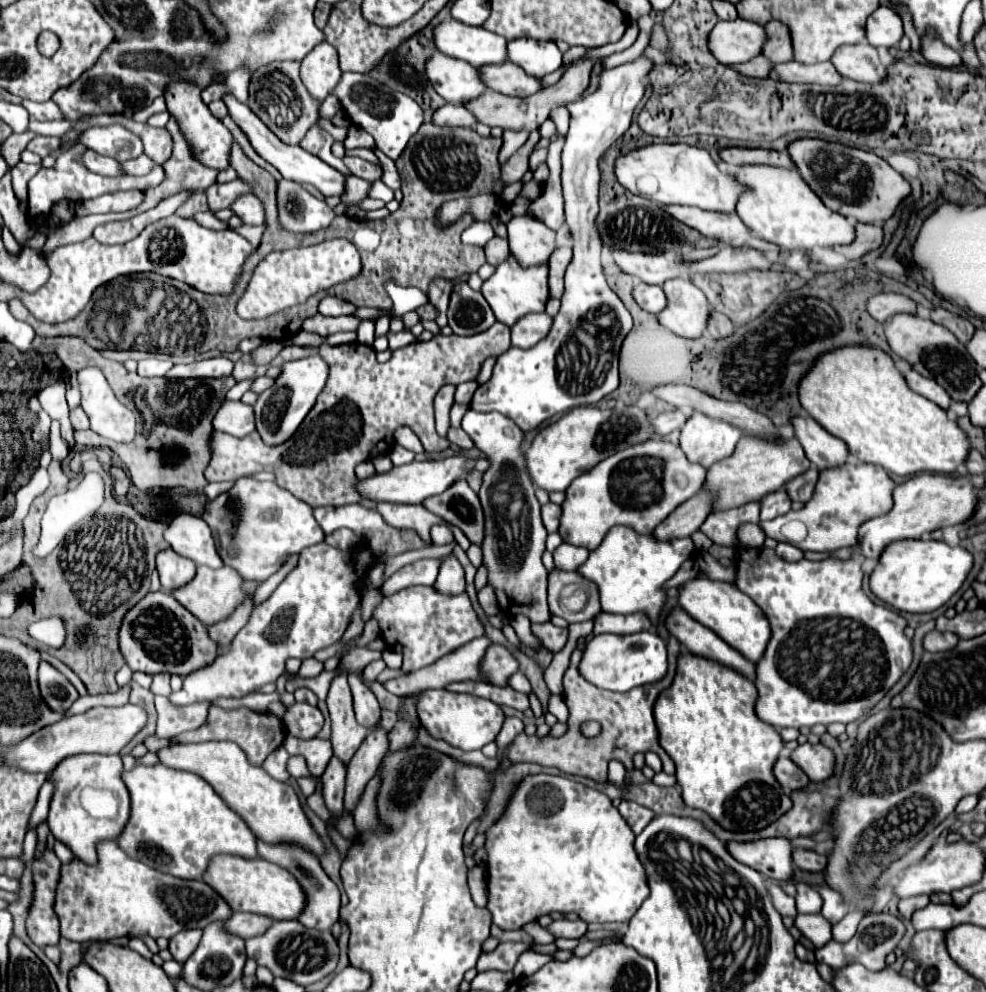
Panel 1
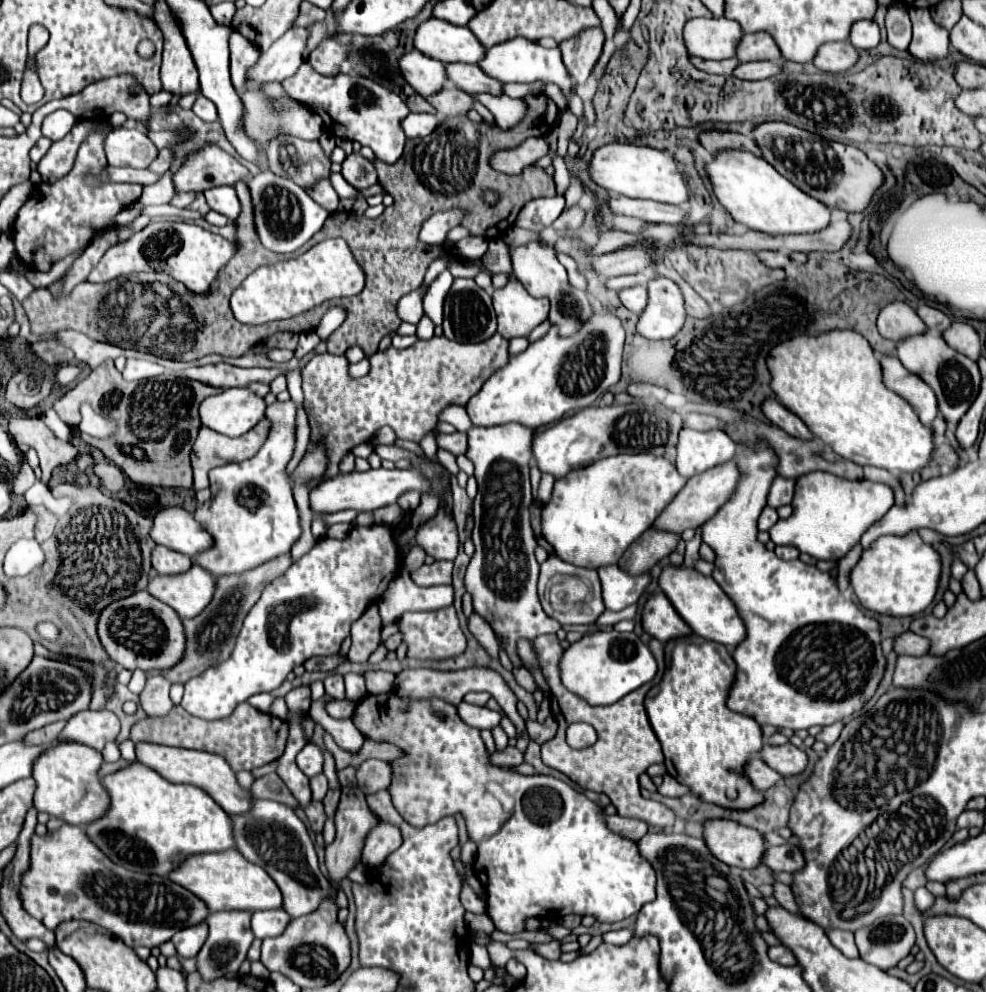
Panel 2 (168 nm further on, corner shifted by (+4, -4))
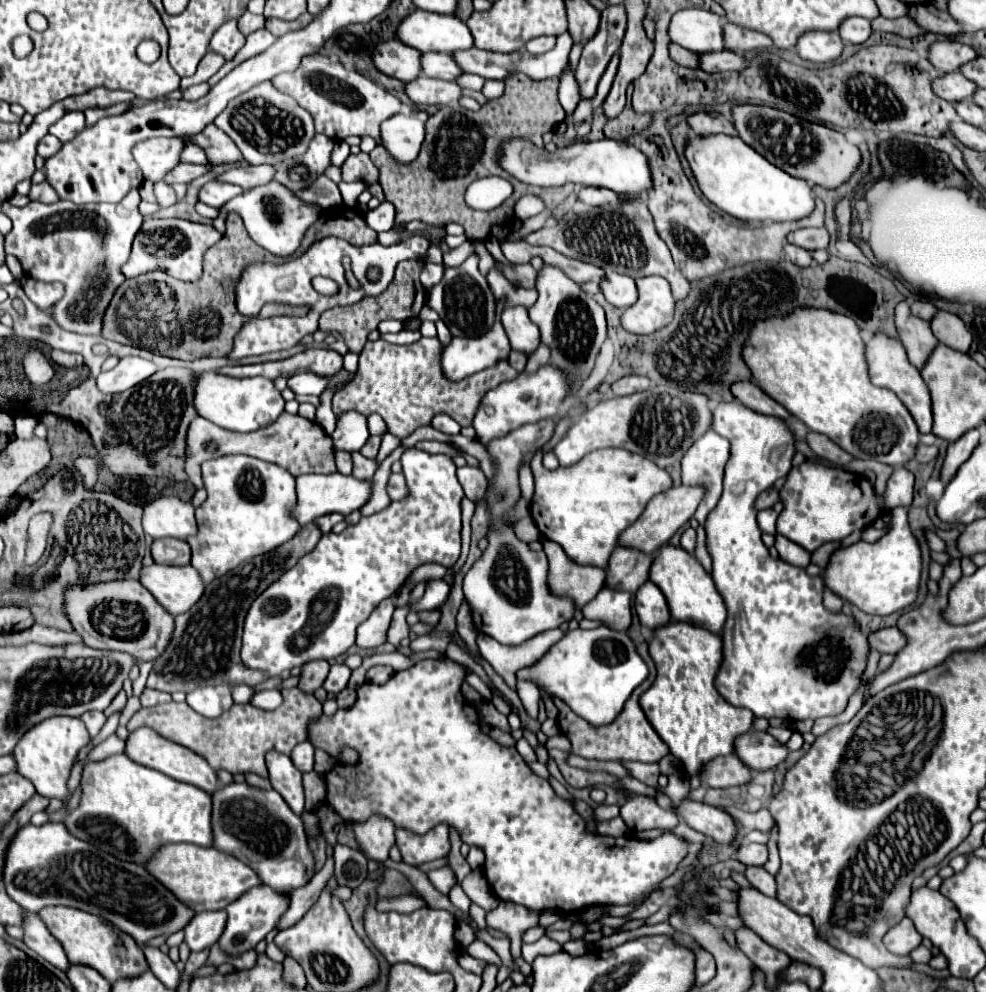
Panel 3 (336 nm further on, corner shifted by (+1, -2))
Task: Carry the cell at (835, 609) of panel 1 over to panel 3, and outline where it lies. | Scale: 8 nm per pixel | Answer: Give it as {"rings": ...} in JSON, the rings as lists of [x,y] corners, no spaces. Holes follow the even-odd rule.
{"rings":[[[719,402],[713,410],[713,430],[731,442],[731,458],[725,466],[725,484],[719,504],[709,512],[705,522],[707,552],[713,560],[713,582],[721,594],[727,620],[721,632],[723,660],[715,676],[719,694],[741,708],[749,708],[755,716],[783,718],[783,720],[817,720],[821,716],[835,716],[845,710],[849,696],[857,690],[859,678],[865,670],[869,646],[867,636],[861,634],[859,624],[845,614],[833,614],[823,606],[823,580],[821,576],[807,576],[803,568],[791,566],[781,558],[771,558],[761,542],[757,526],[757,510],[753,508],[759,492],[771,488],[775,480],[787,476],[795,456],[795,438],[785,420],[765,416],[749,410],[739,402]],[[775,448],[785,448],[777,462],[771,462]]]}

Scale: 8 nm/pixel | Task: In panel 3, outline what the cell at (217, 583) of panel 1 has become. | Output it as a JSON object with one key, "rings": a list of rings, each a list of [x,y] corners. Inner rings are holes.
{"rings":[[[143,566],[139,582],[171,616],[187,612],[205,588],[193,566]]]}

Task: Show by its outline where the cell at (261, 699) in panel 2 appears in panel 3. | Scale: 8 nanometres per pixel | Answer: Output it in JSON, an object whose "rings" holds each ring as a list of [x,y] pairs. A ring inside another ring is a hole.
{"rings":[[[241,684],[241,686],[233,686],[231,688],[231,696],[233,696],[233,702],[249,702],[249,698],[253,696],[253,688]]]}

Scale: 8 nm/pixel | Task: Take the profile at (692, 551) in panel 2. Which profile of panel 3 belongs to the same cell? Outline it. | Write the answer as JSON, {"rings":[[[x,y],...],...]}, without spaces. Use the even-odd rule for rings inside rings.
{"rings":[[[709,430],[681,460],[681,474],[685,486],[705,488],[703,500],[697,506],[695,518],[703,524],[707,514],[717,506],[723,488],[723,468],[729,460],[729,442]]]}

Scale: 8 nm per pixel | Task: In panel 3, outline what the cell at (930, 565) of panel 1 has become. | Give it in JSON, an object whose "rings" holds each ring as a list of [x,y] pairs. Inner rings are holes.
{"rings":[[[893,508],[891,516],[891,530],[883,538],[873,544],[859,540],[847,548],[837,548],[831,554],[823,574],[823,582],[833,594],[851,602],[861,612],[877,616],[887,616],[909,606],[917,596],[921,576],[921,552],[915,536],[909,530],[907,508]]]}

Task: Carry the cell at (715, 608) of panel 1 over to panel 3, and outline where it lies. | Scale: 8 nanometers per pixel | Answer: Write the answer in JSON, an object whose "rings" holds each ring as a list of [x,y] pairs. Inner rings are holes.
{"rings":[[[671,544],[661,546],[653,558],[653,564],[649,570],[649,580],[653,584],[657,584],[659,590],[663,592],[667,606],[669,606],[669,614],[673,616],[671,620],[691,622],[691,624],[707,628],[709,632],[715,632],[715,634],[721,632],[725,618],[727,618],[723,598],[719,596],[719,592],[715,592],[717,588],[715,588],[711,576],[703,570],[703,566],[697,562],[697,558],[693,554],[685,552],[681,546],[671,546]]]}

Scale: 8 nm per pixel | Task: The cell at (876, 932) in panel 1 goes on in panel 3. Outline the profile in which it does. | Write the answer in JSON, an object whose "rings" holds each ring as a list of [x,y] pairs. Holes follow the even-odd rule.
{"rings":[[[903,918],[897,926],[893,926],[885,938],[883,944],[887,946],[889,952],[899,954],[899,956],[907,956],[911,950],[915,950],[921,944],[923,936],[915,930],[913,922],[909,918]]]}

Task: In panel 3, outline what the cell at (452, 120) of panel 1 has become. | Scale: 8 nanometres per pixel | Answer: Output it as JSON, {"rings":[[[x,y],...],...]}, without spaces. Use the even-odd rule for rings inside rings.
{"rings":[[[399,112],[381,124],[381,146],[397,164],[411,164],[421,150],[425,124],[409,112]]]}

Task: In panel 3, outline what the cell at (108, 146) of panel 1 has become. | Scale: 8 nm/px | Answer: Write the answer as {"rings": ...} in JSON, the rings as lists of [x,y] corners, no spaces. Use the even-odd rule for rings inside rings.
{"rings":[[[177,137],[145,140],[133,148],[133,158],[147,180],[161,182],[179,164],[185,144],[185,138]]]}

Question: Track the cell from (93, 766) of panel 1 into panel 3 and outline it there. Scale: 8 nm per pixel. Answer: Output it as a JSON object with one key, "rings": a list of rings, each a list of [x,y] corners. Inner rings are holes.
{"rings":[[[53,716],[49,720],[43,720],[37,724],[37,728],[31,728],[23,734],[23,740],[17,742],[13,748],[13,758],[17,762],[17,772],[33,782],[35,790],[41,796],[47,798],[59,798],[65,800],[67,796],[67,778],[73,766],[73,760],[77,752],[89,742],[89,734],[85,724],[79,718],[69,716]]]}

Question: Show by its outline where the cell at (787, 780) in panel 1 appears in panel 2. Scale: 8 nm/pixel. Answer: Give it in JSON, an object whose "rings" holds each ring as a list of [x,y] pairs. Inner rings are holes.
{"rings":[[[760,756],[752,758],[750,760],[750,766],[746,766],[748,774],[750,774],[750,780],[754,782],[754,788],[758,788],[760,792],[776,786],[780,780],[784,780],[782,774],[778,774],[776,770],[772,770]]]}

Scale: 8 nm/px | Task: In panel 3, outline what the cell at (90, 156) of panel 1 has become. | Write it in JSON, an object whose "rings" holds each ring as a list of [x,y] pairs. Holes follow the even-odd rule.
{"rings":[[[179,164],[169,178],[165,178],[167,184],[171,182],[183,182],[183,184],[189,184],[191,180],[203,176],[209,172],[209,166],[199,166],[199,164]]]}

